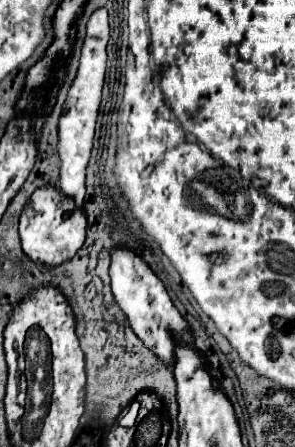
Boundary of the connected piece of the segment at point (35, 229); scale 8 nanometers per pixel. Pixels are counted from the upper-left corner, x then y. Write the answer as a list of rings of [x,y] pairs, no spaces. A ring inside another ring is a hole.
[[[44,184],[36,188],[20,214],[20,240],[22,250],[36,262],[46,266],[58,266],[70,260],[86,238],[86,212],[76,206],[74,200],[64,196],[56,184]],[[64,214],[68,214],[64,218]]]

